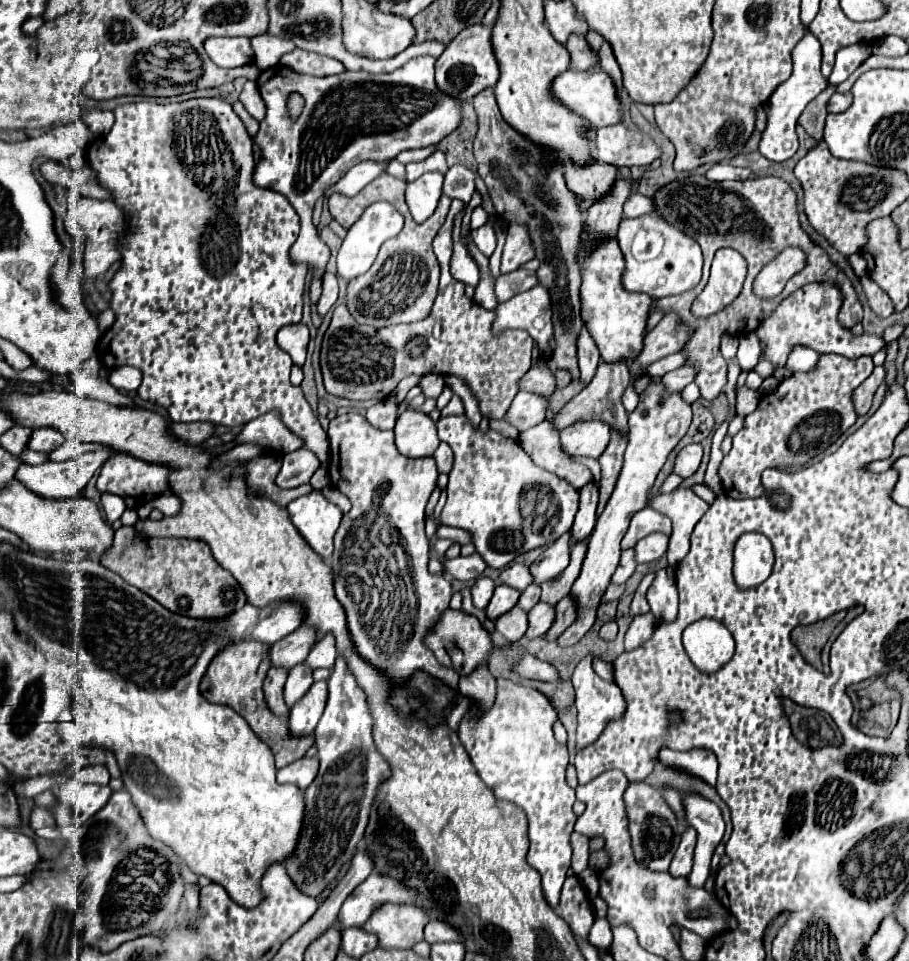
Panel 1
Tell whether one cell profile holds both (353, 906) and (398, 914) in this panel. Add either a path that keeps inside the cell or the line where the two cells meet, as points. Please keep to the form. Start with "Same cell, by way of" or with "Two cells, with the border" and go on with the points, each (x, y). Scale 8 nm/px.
Two cells, with the border (363, 927), (372, 916), (372, 913), (386, 903), (396, 905), (416, 904)

